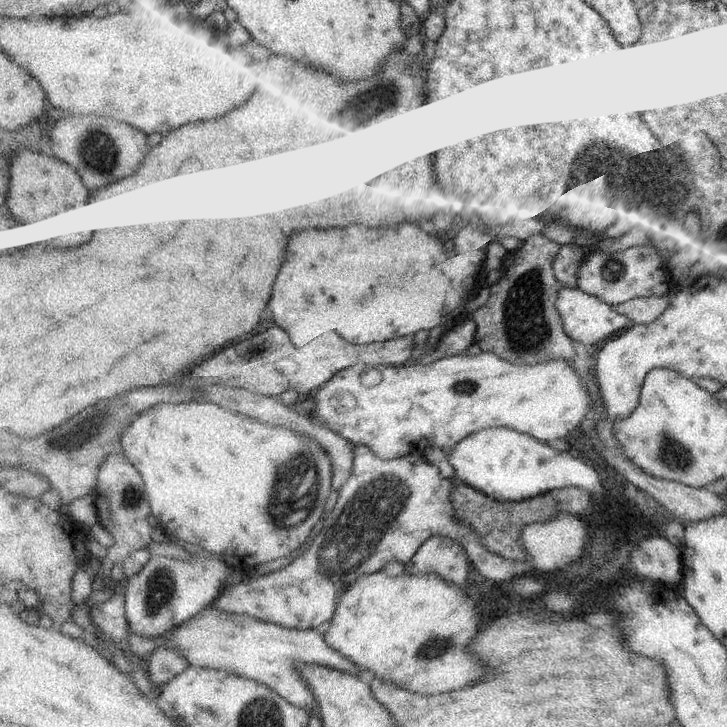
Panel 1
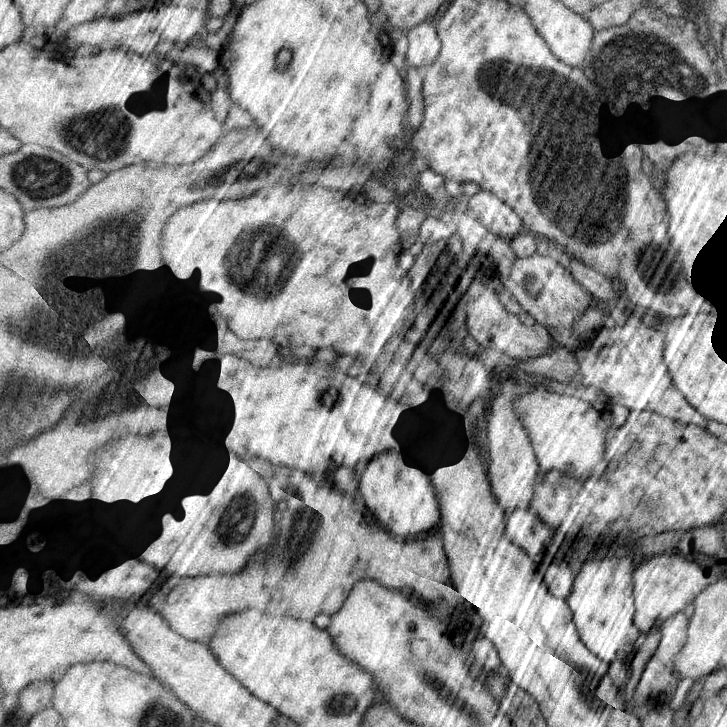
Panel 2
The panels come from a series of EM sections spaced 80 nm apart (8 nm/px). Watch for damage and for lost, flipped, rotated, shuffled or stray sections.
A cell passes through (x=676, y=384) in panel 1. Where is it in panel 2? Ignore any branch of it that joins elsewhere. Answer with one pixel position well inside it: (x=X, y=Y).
(x=568, y=432)

